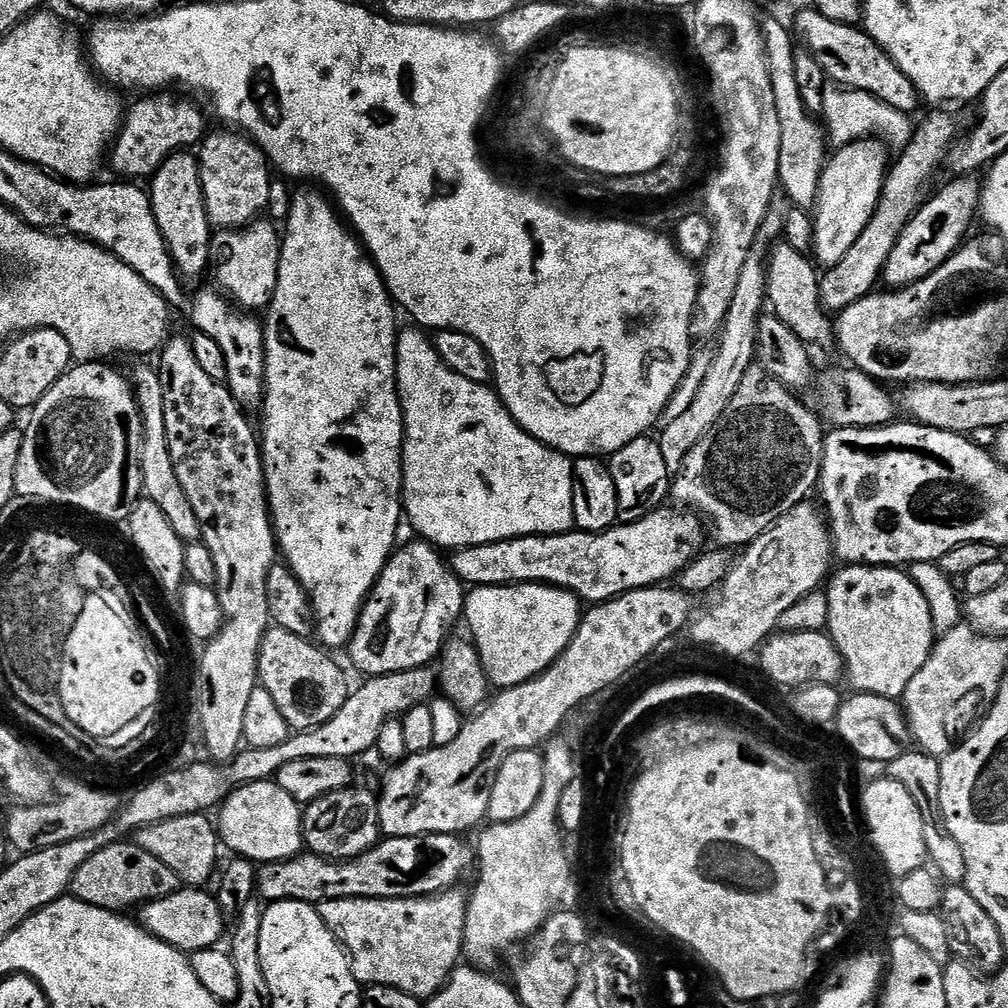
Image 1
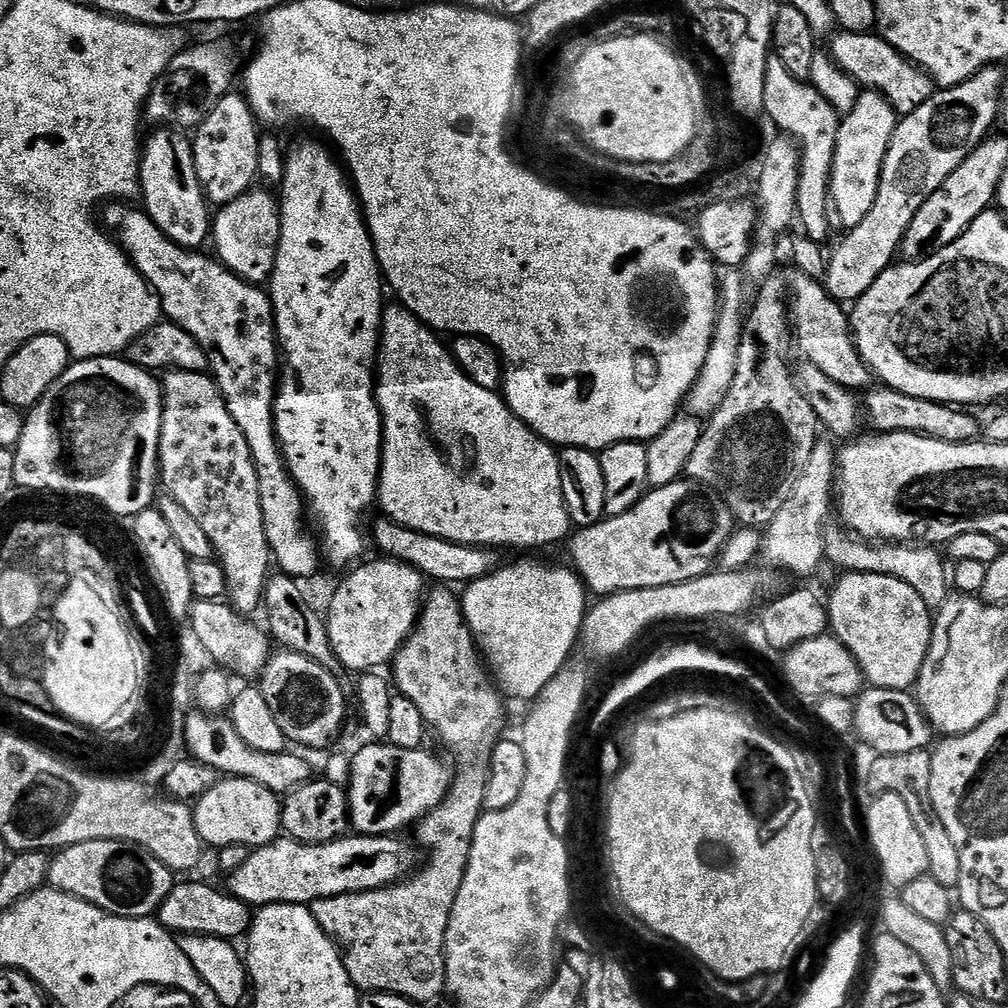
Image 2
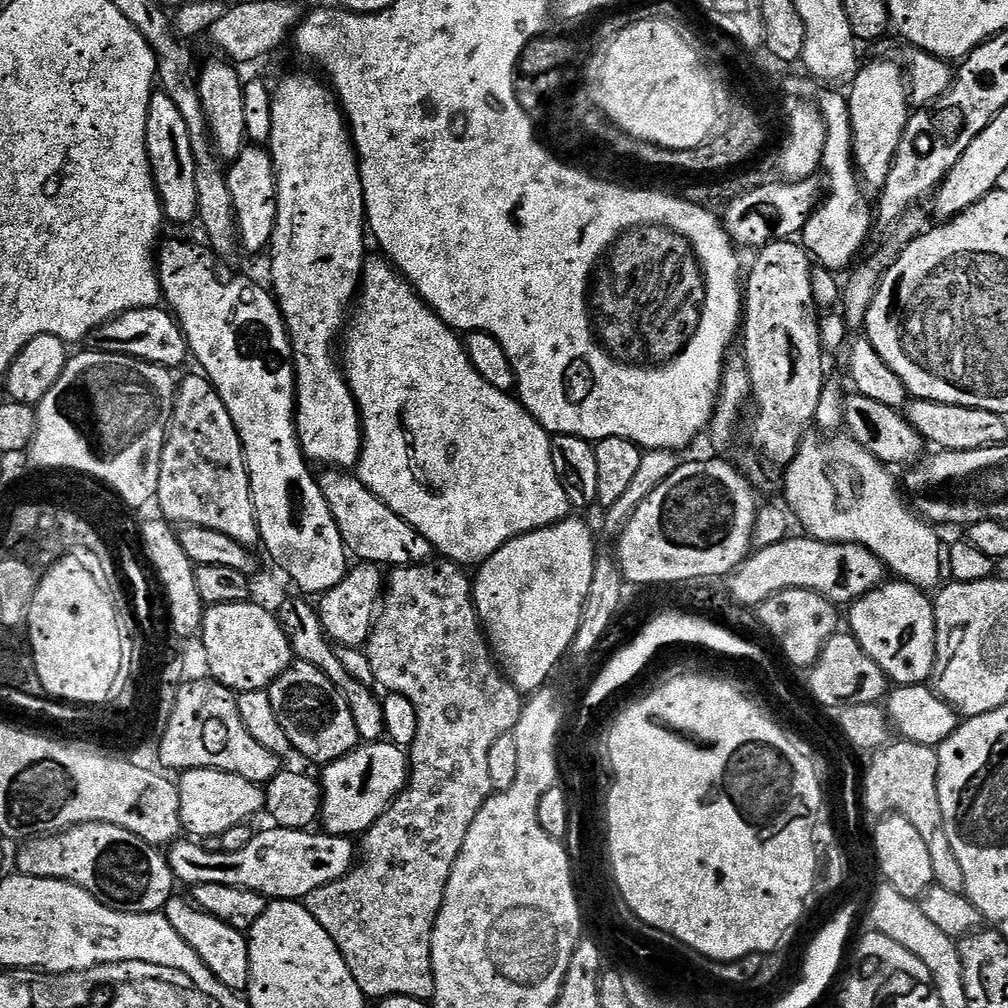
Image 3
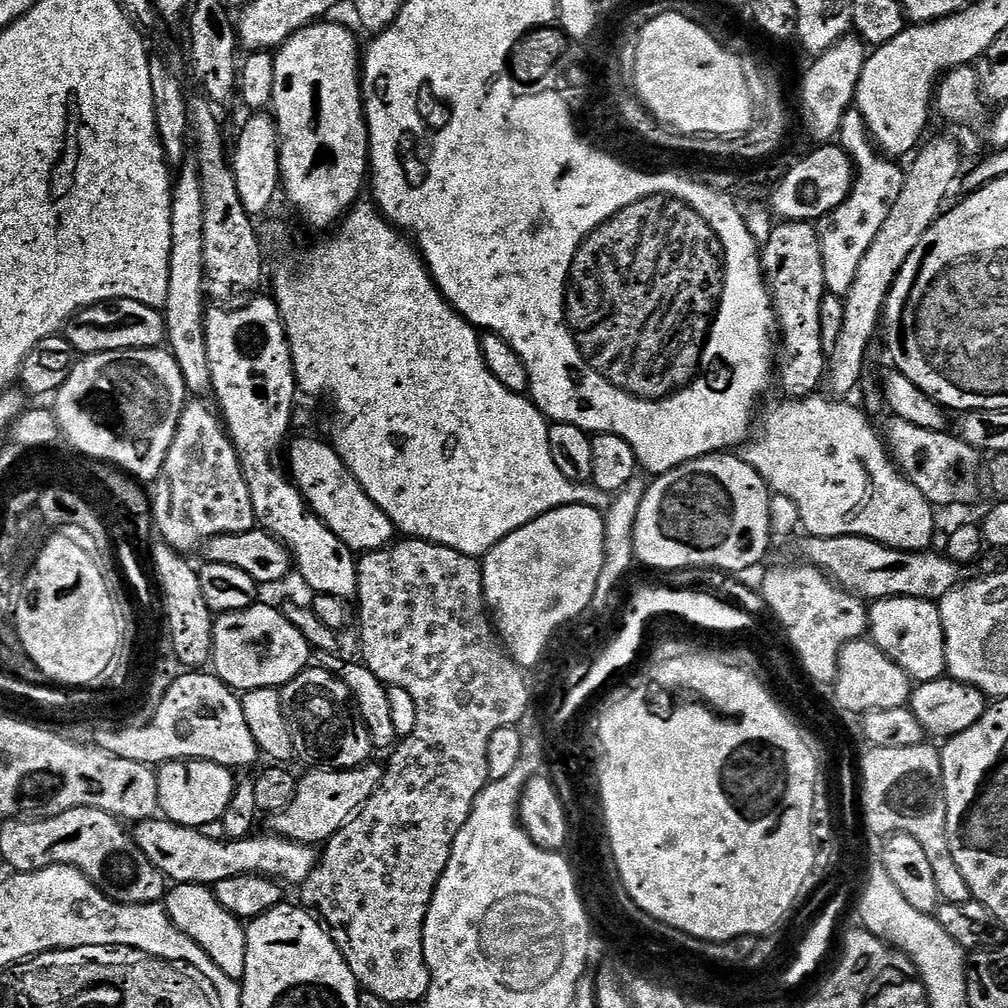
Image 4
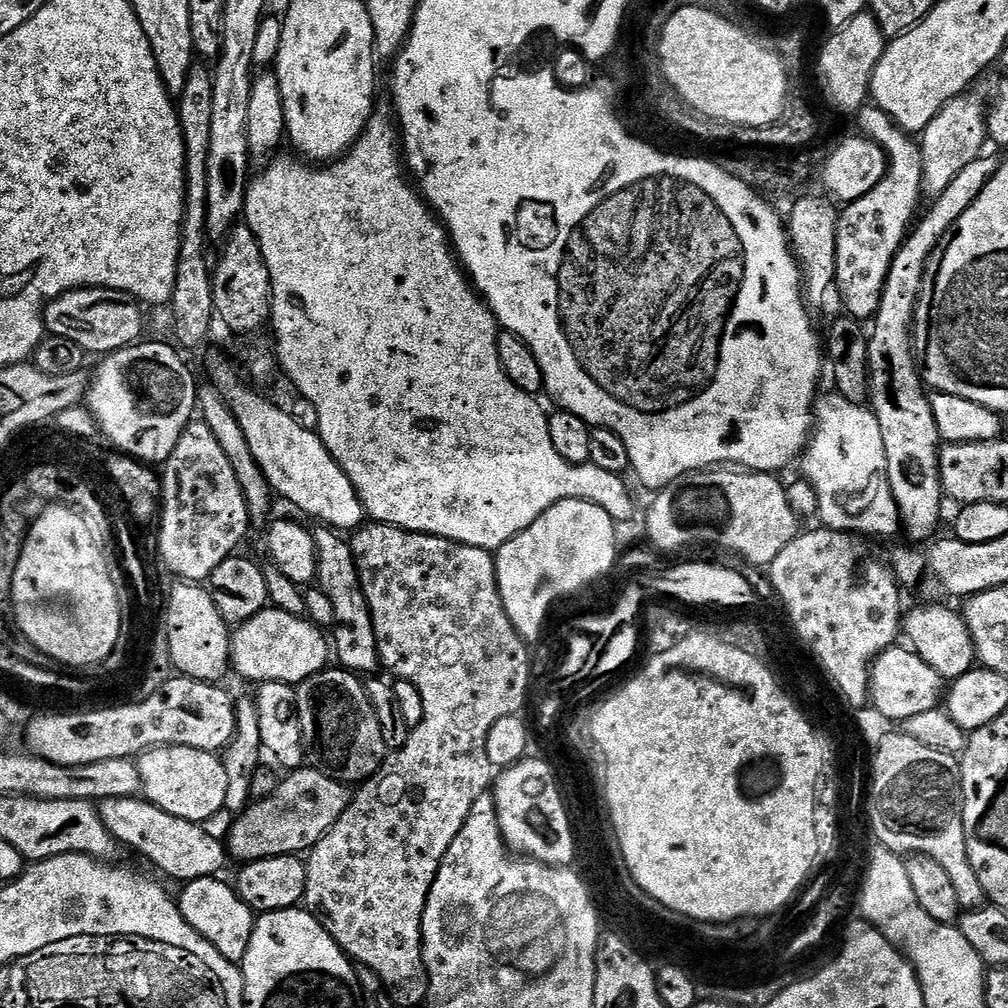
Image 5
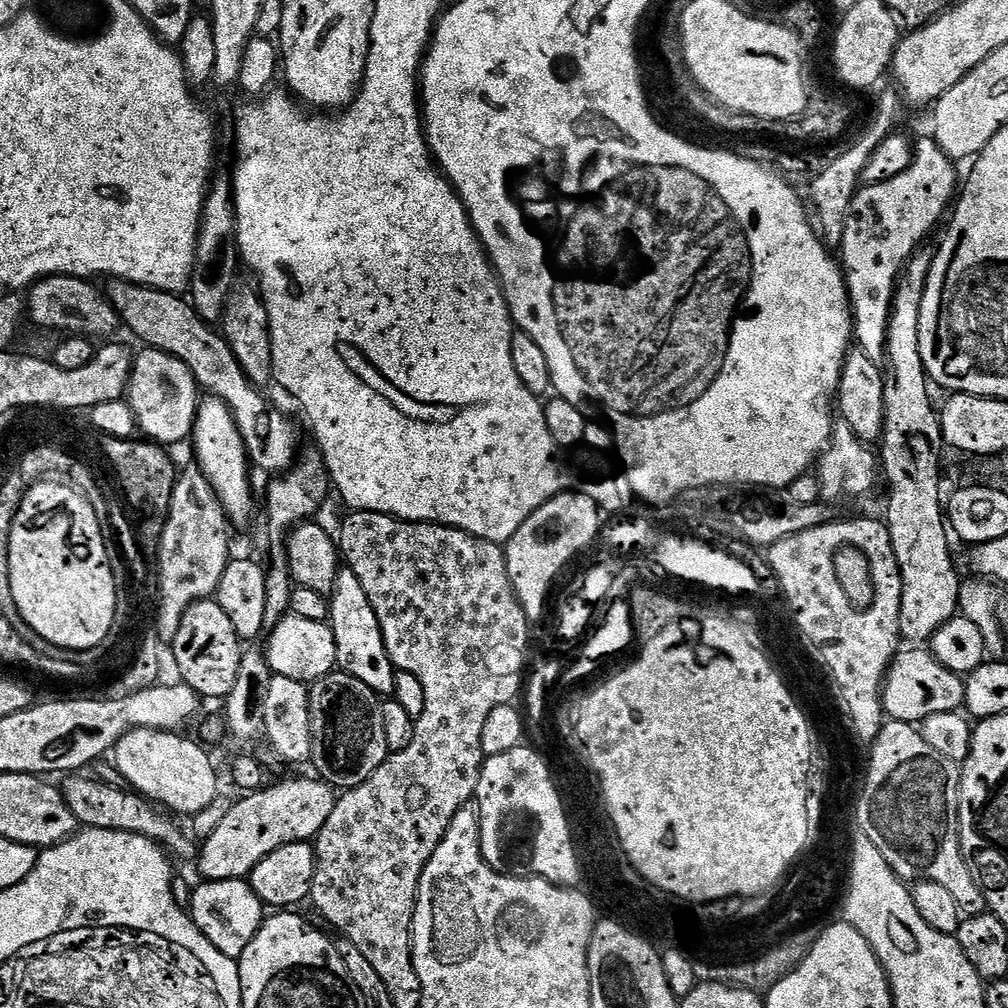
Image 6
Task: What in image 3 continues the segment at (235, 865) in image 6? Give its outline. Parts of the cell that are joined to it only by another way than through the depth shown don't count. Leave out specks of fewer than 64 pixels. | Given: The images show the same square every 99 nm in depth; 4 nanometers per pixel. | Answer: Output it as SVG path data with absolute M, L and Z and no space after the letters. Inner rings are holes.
M364 742L350 754L332 761L323 769L323 831L334 836L359 837L378 820L408 786L410 756L391 742Z

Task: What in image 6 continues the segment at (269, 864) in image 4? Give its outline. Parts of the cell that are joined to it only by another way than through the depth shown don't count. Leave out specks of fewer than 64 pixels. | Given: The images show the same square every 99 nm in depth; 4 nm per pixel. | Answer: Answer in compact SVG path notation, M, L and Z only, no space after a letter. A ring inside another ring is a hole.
M88 774L65 775L64 784L62 783L64 797L76 816L77 825L86 828L109 828L119 832L141 832L143 836L151 836L153 840L163 845L173 857L191 854L191 838L172 821L175 819L171 815L153 806L135 790L129 790L120 784L107 784L92 774L84 775Z

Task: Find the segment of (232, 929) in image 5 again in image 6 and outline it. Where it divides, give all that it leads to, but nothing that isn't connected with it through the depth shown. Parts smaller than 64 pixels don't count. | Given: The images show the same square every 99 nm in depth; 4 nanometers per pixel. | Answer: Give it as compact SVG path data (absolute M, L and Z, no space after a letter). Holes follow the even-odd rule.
M247 879L242 880L210 880L200 882L196 893L192 896L192 908L190 907L192 921L198 926L202 935L214 942L222 954L239 958L244 953L246 946L258 934L266 919L266 906L254 894L251 883Z

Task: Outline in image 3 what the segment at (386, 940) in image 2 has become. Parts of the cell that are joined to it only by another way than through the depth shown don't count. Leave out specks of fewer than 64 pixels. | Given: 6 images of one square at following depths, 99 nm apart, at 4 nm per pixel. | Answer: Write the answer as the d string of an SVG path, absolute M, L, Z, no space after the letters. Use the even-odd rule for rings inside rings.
M429 562L426 564L412 564L408 568L391 569L392 577L388 580L388 597L383 597L382 604L388 609L379 613L373 627L372 634L366 645L366 651L370 658L370 666L374 666L374 674L377 681L388 687L389 693L410 698L410 702L416 708L418 714L418 734L410 749L410 777L408 786L397 796L396 801L388 808L386 814L378 820L373 828L363 833L364 852L368 857L364 865L356 866L344 877L332 881L320 889L314 890L306 898L308 913L314 917L320 925L334 938L350 974L354 974L354 982L363 990L365 997L387 998L389 996L409 996L425 1002L431 1001L436 993L434 986L434 970L432 969L432 935L438 914L442 910L442 902L446 894L446 886L450 882L450 874L454 870L454 862L462 850L462 842L466 842L466 834L478 818L478 810L493 795L494 789L490 782L490 746L498 742L498 738L509 735L515 729L520 720L522 711L522 694L513 686L511 680L502 671L499 663L494 659L494 653L489 645L488 637L481 625L480 615L476 612L476 602L472 599L473 581L467 576L461 565L451 562Z

